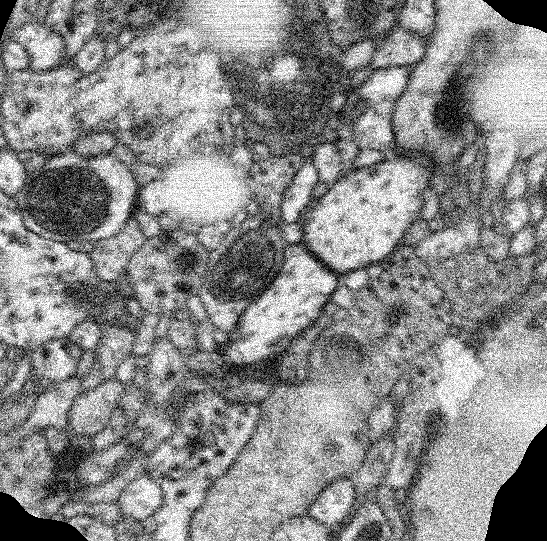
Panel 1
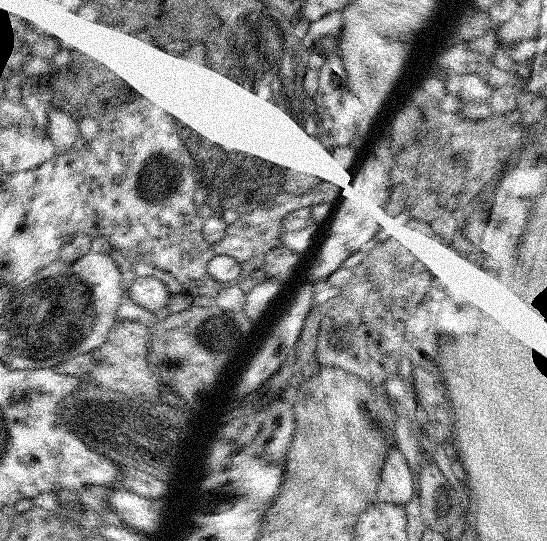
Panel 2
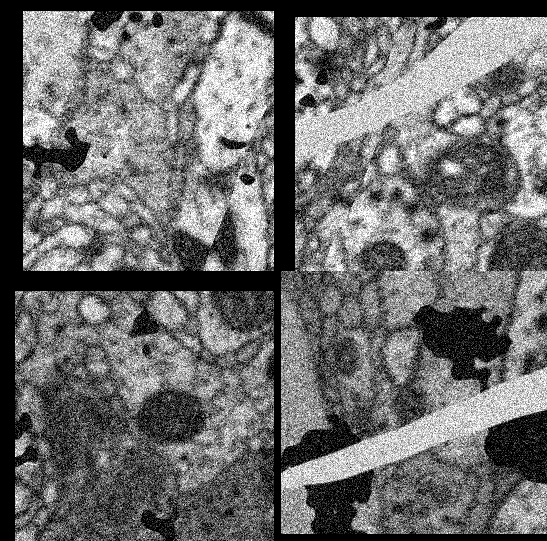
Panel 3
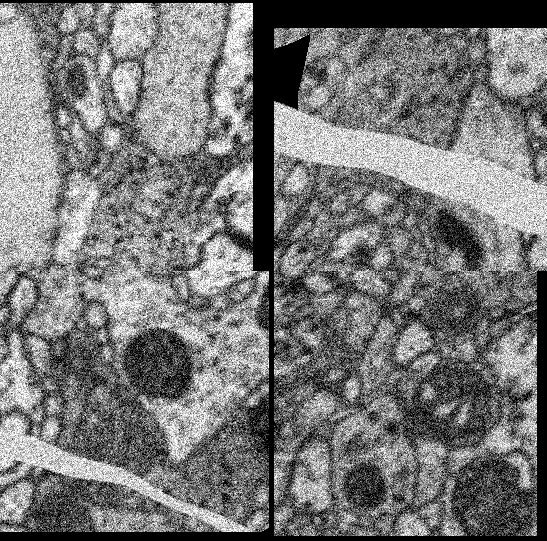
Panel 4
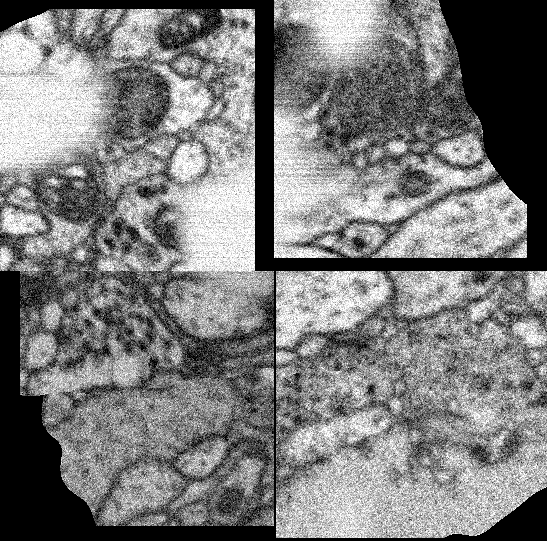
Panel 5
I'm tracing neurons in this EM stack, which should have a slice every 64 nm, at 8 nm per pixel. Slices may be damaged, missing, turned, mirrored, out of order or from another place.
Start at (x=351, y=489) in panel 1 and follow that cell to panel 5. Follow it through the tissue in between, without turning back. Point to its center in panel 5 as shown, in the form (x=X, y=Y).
(x=198, y=461)

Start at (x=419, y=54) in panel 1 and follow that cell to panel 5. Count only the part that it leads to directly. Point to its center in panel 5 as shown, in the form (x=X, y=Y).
(x=465, y=150)

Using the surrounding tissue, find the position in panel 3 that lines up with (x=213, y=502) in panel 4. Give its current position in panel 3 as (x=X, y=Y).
(x=222, y=540)

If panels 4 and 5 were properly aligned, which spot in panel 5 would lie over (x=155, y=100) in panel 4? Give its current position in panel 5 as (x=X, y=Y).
(x=198, y=427)

